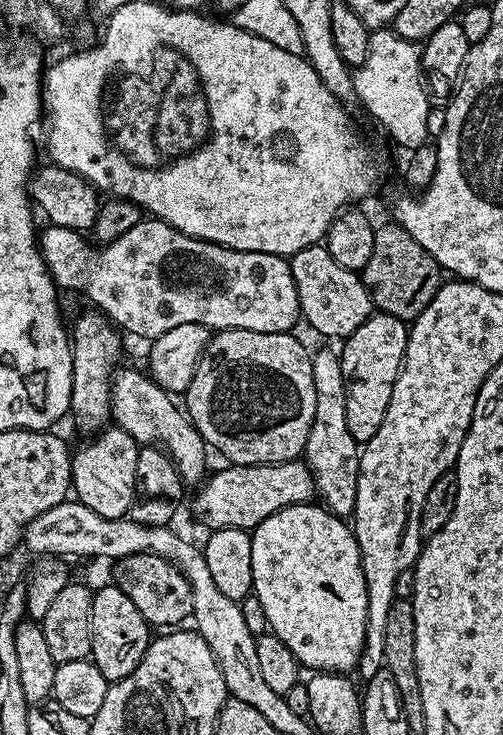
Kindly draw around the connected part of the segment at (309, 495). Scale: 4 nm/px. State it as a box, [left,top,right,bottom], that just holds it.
[192,459,317,530]

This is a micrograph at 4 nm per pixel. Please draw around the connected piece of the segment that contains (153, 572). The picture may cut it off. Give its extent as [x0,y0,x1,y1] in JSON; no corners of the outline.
[114,552,192,626]

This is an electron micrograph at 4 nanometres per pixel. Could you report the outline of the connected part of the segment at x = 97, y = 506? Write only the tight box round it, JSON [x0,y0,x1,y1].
[72,426,138,520]

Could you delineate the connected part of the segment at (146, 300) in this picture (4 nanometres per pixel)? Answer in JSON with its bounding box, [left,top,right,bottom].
[38,218,300,338]

